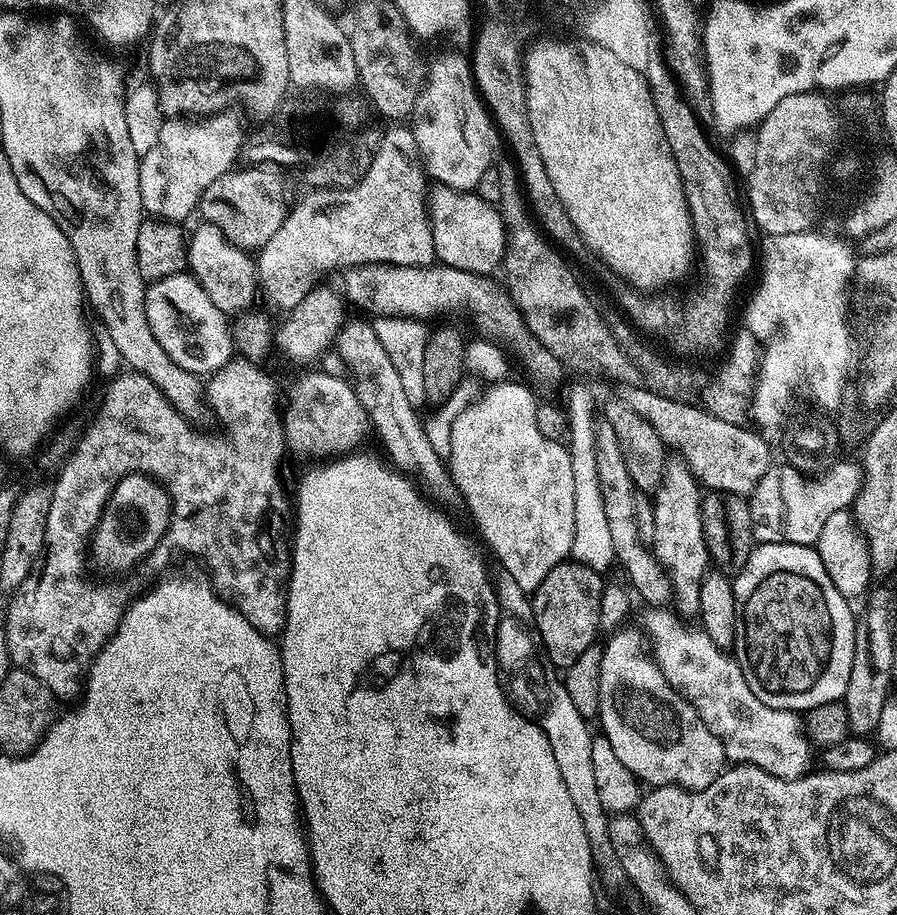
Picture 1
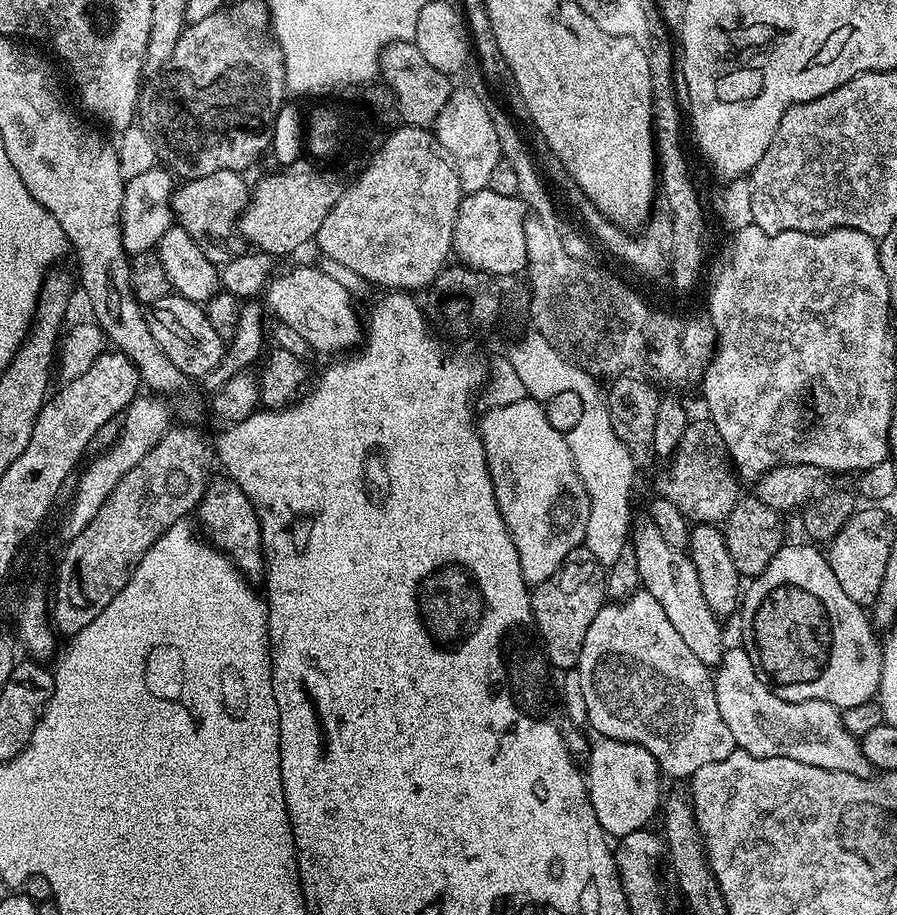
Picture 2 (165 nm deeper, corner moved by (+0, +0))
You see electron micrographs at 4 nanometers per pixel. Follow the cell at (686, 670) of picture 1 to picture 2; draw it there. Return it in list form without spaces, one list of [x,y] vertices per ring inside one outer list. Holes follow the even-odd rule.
[[[743,646],[725,647],[720,663],[714,668],[712,686],[714,698],[718,700],[718,714],[722,714],[722,722],[726,722],[730,734],[734,734],[734,742],[739,751],[749,752],[758,758],[794,758],[794,762],[806,762],[810,766],[822,766],[826,770],[849,772],[855,776],[868,778],[873,775],[874,769],[868,763],[866,754],[862,754],[859,739],[852,736],[843,725],[841,709],[830,702],[790,702],[774,694],[756,671],[756,665],[752,663],[748,651]]]

